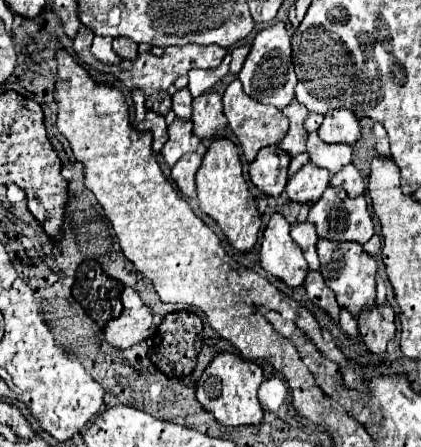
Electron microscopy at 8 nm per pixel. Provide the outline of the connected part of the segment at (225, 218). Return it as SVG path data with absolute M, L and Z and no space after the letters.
M227 137L213 139L203 157L203 163L197 171L197 199L201 211L219 223L221 231L237 251L249 251L255 245L261 229L257 201L245 183L237 145Z

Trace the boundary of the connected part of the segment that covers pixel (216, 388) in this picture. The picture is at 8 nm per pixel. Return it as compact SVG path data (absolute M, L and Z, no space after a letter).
M221 351L197 381L197 399L221 425L257 425L263 419L263 409L257 399L257 389L263 379L263 369L255 361L243 359L231 351Z

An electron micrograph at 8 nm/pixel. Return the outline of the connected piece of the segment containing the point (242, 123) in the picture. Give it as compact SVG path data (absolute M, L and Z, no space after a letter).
M235 79L235 81L231 81L227 85L227 89L223 93L223 105L225 105L225 115L229 119L229 127L237 135L239 145L241 145L241 151L243 151L243 157L247 161L253 161L255 155L257 155L257 151L261 147L279 143L281 135L285 135L285 131L289 129L289 121L283 117L283 113L277 107L263 105L263 103L251 99L249 95L245 95L239 79Z

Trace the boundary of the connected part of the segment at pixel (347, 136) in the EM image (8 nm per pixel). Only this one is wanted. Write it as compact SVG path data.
M333 109L323 115L319 137L325 143L347 143L353 145L361 137L359 119L347 109Z

